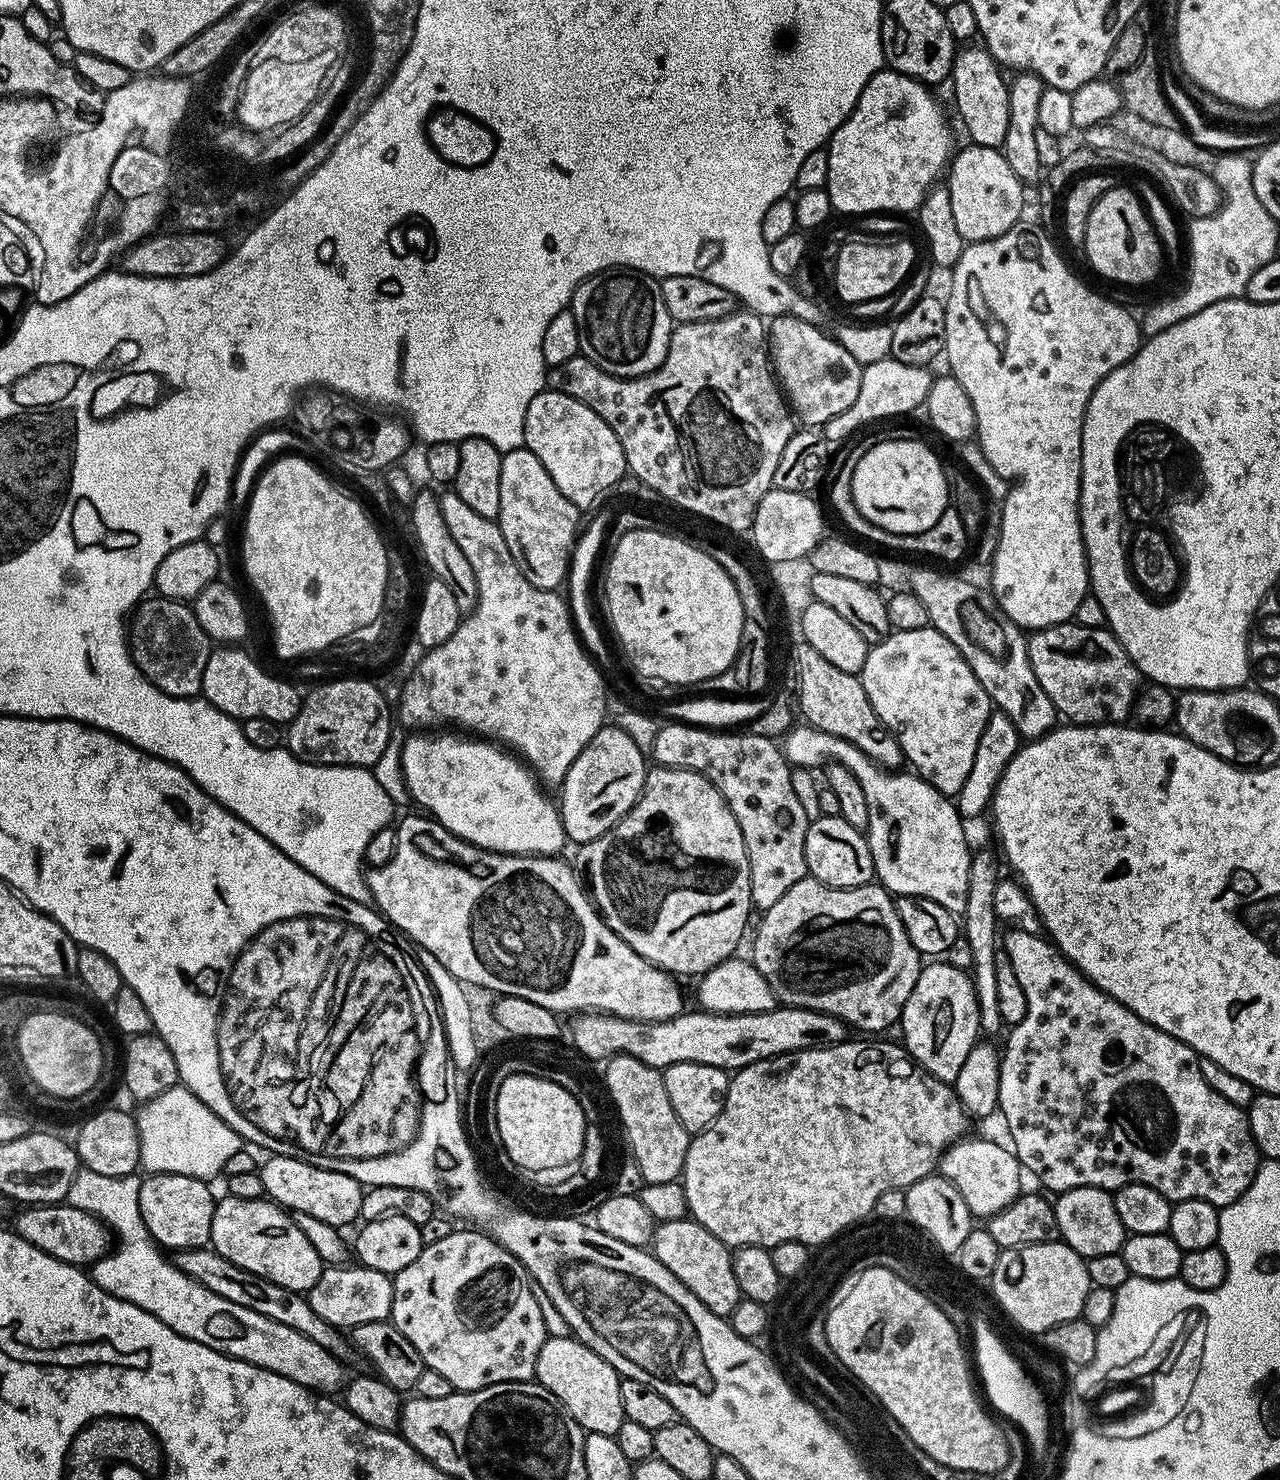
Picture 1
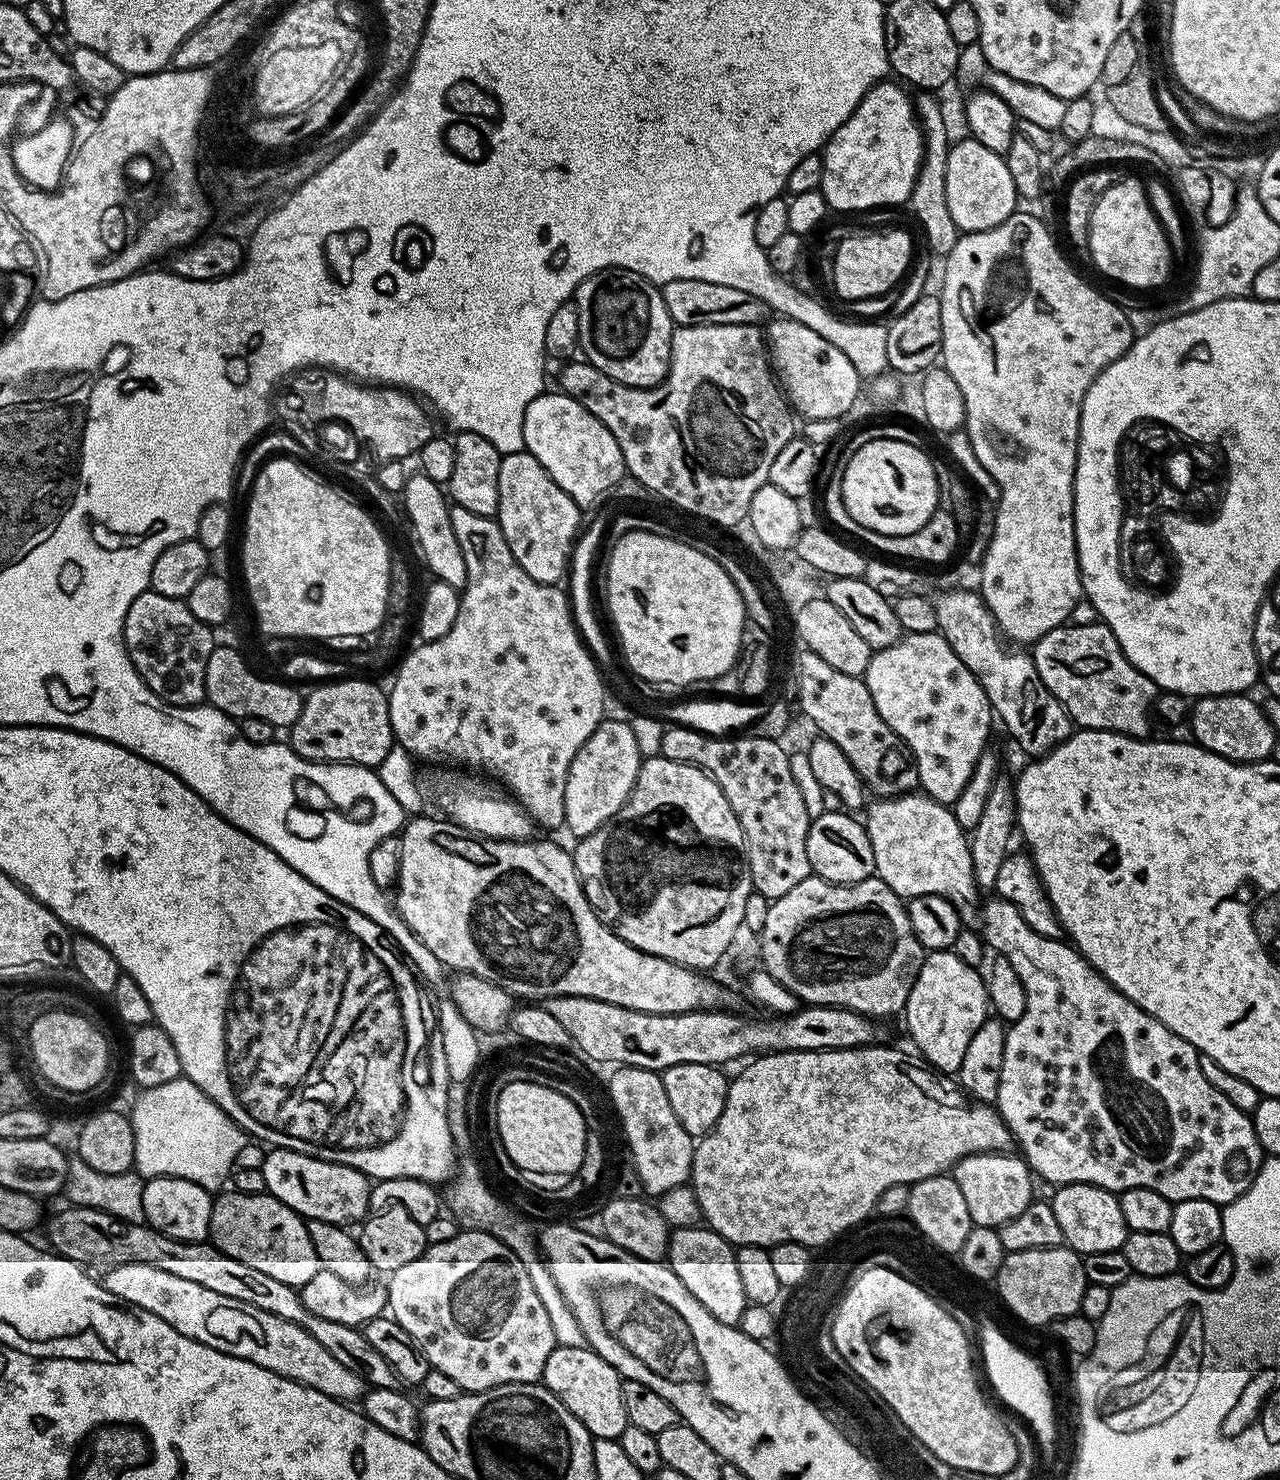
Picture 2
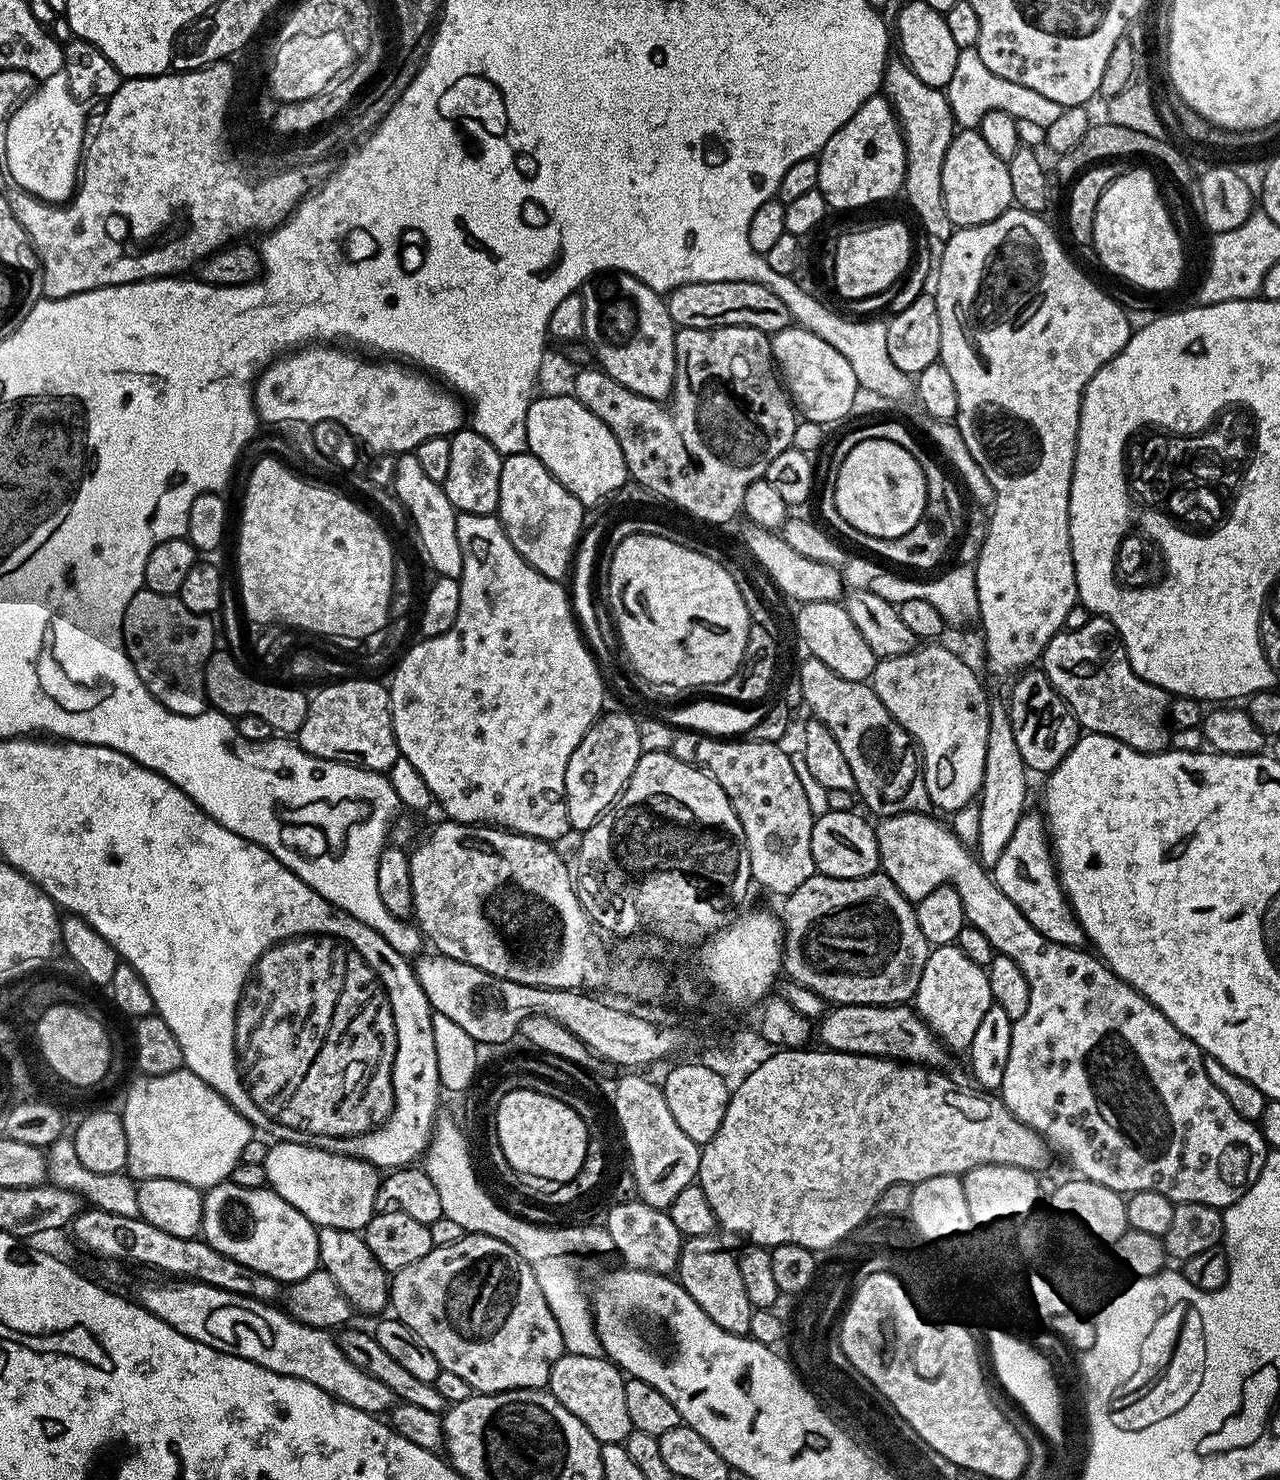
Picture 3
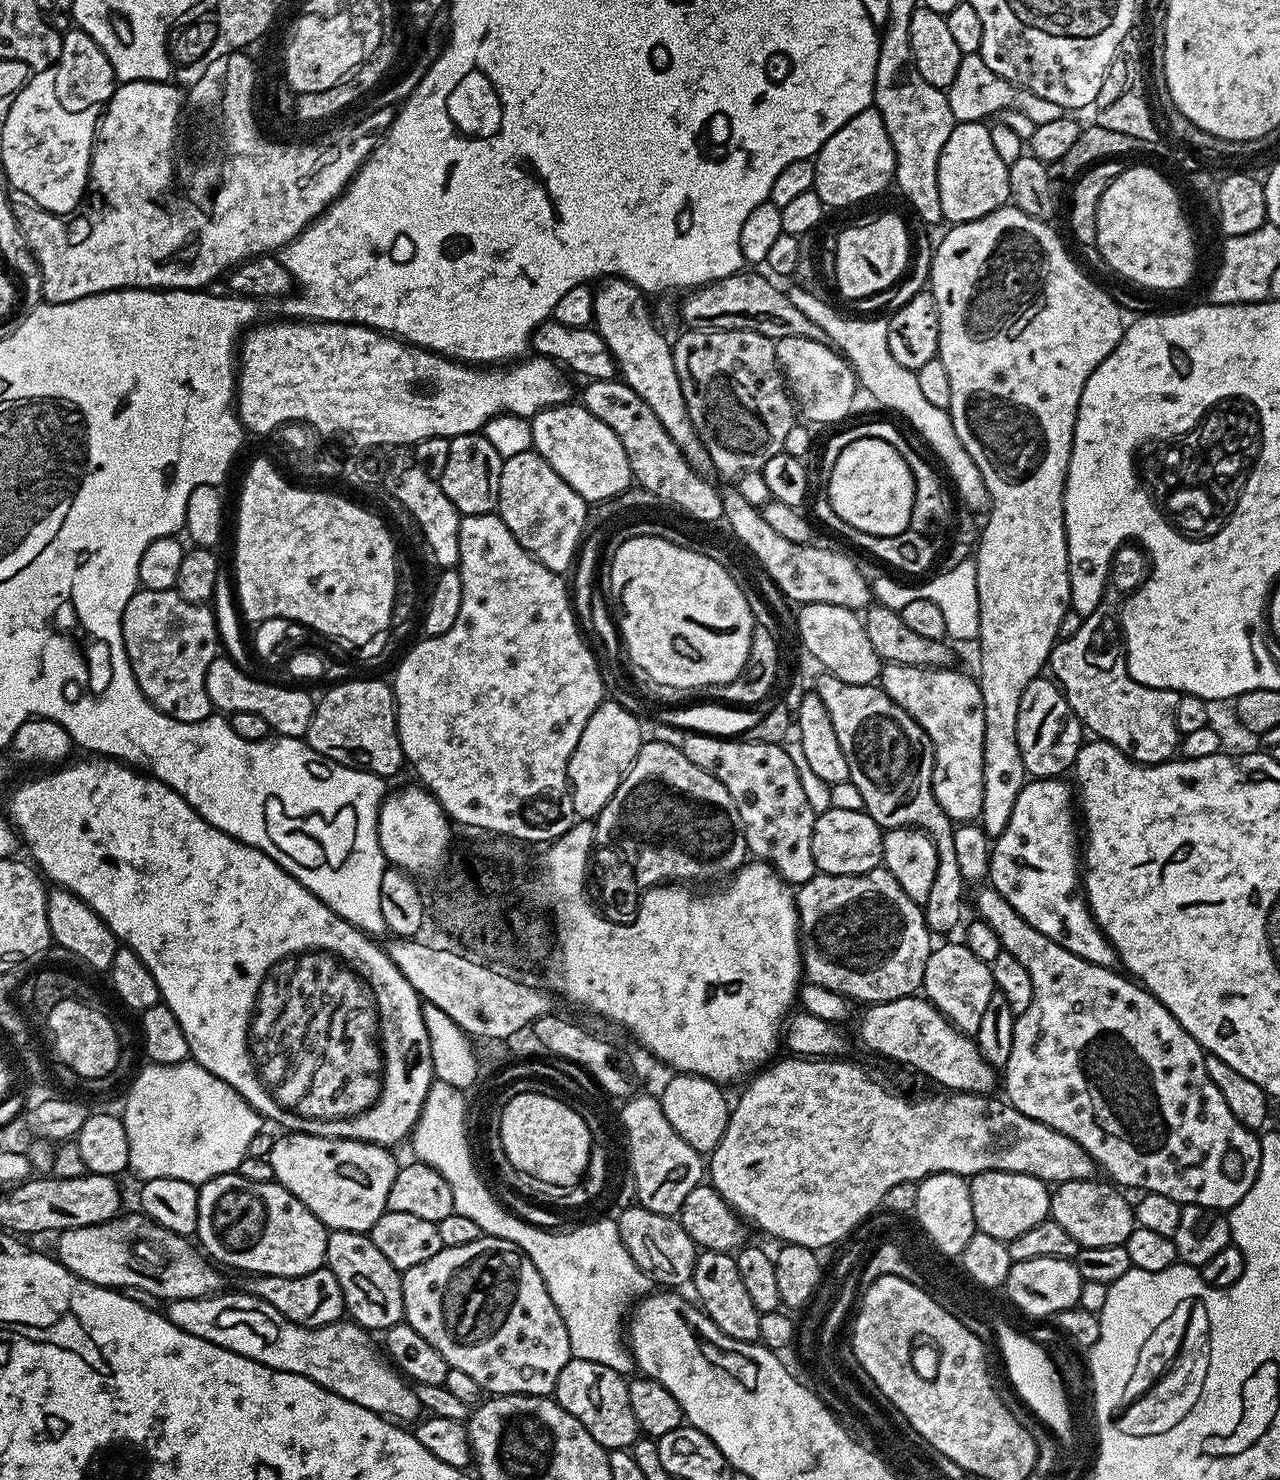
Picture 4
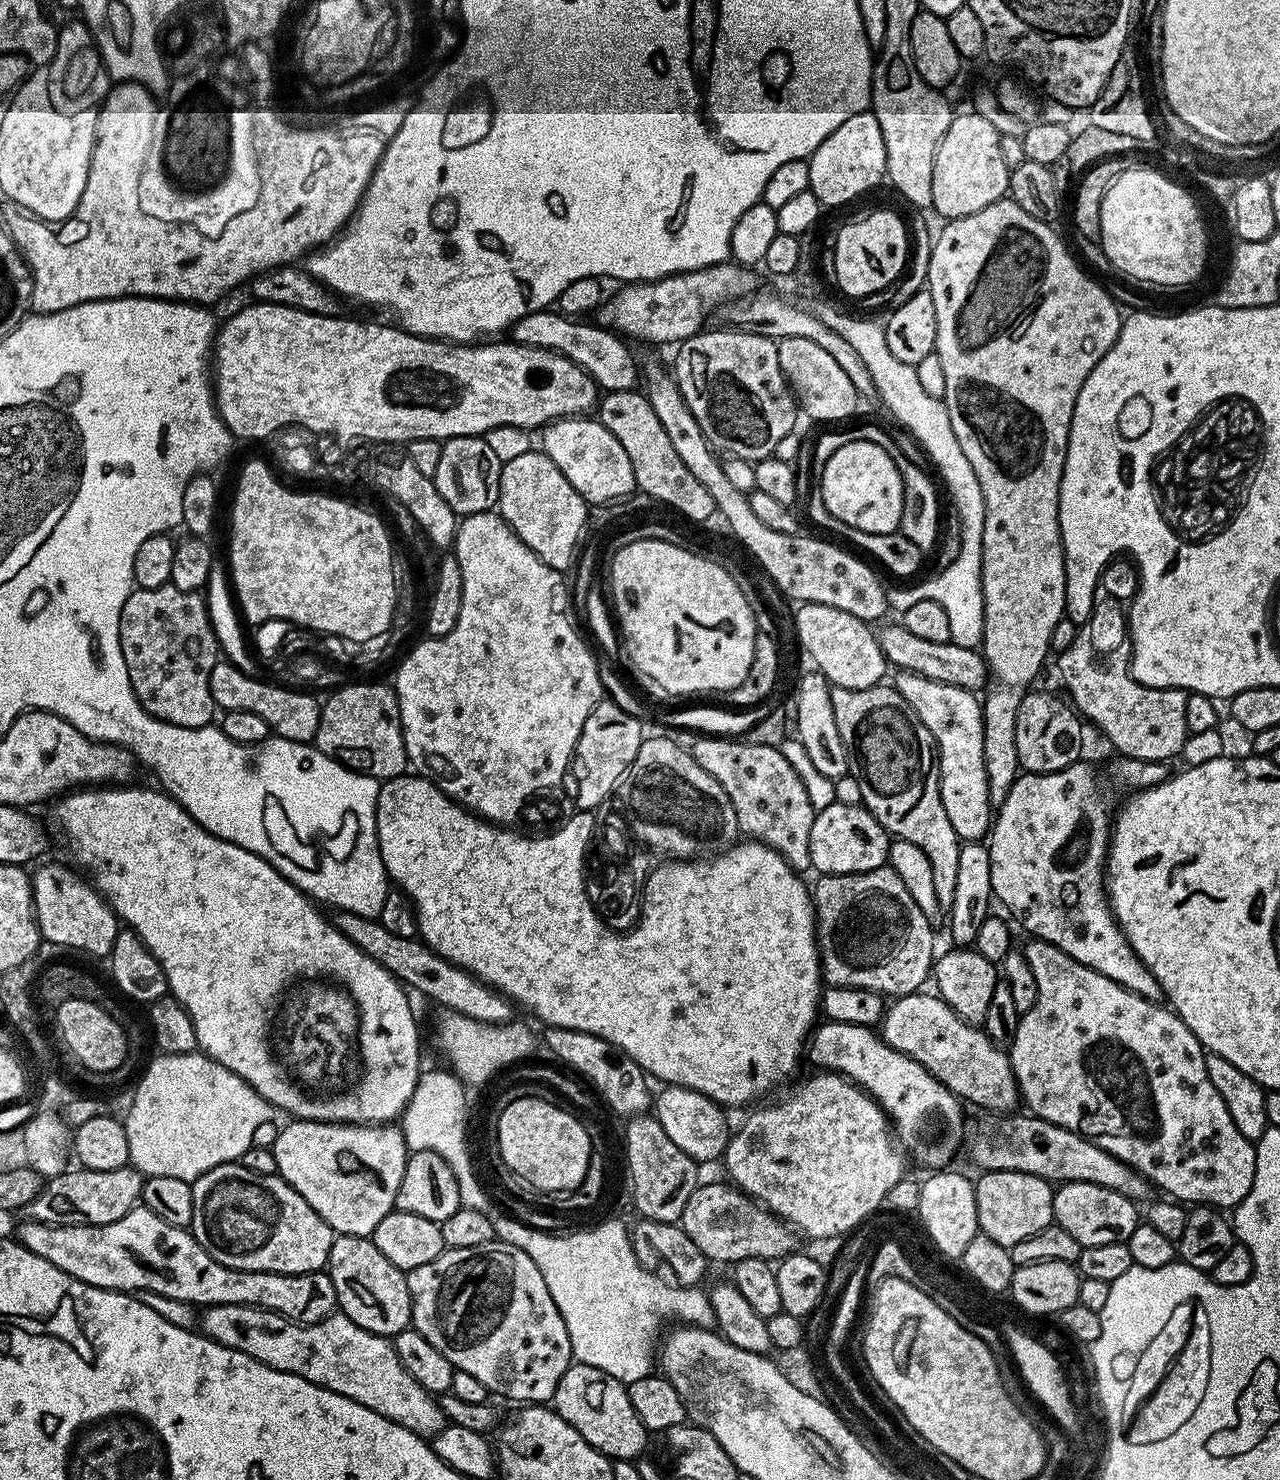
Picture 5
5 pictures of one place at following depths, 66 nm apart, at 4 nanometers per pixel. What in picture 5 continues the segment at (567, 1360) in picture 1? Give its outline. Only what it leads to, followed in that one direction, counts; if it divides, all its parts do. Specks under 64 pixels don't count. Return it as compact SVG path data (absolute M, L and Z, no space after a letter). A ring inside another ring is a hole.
M574 1362L566 1374L562 1374L562 1382L558 1382L558 1390L554 1390L550 1404L563 1420L570 1422L570 1426L582 1434L582 1438L586 1438L586 1442L590 1442L590 1446L594 1446L594 1450L609 1460L635 1461L645 1455L644 1447L648 1444L650 1433L642 1426L638 1414L634 1414L627 1387L618 1378L594 1366Z

